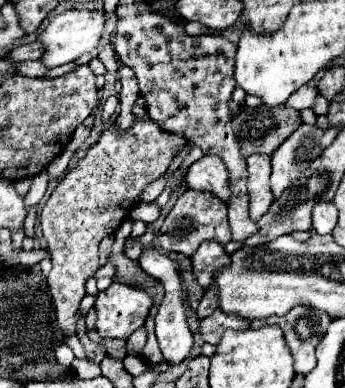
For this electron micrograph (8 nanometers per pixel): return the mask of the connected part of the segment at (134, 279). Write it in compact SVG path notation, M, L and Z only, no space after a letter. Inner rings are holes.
M124 220L122 226L116 230L114 234L114 244L112 244L112 250L108 254L108 264L114 264L116 268L116 274L114 278L120 278L124 280L124 284L130 284L130 286L136 286L136 288L142 288L152 302L156 302L156 296L158 296L158 290L162 288L162 282L150 274L146 274L138 262L130 260L126 254L124 254L124 240L130 236L130 228L132 228L132 220Z

